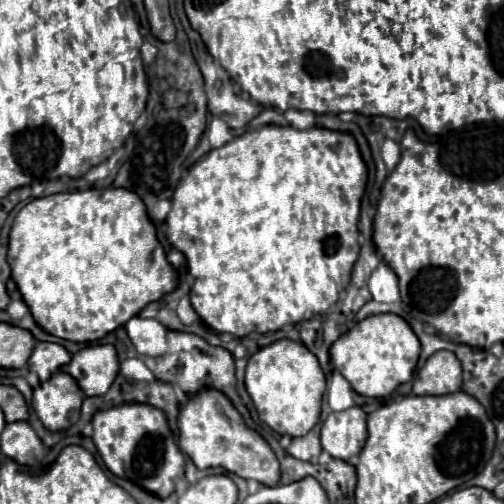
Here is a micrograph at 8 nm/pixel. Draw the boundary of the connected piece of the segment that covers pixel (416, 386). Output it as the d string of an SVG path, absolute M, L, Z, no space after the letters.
M435 352L413 380L413 394L451 394L461 390L461 366L453 352Z

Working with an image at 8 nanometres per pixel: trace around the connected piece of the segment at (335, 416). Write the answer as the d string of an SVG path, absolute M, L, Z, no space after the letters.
M359 406L331 412L321 426L321 446L337 460L353 460L367 440L365 412Z

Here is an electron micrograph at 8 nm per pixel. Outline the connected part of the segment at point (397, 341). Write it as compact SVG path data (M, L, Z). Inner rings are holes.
M379 314L365 318L347 334L339 336L329 350L329 358L331 366L341 372L341 376L357 394L369 398L385 398L399 384L405 384L413 378L419 352L421 344L403 318L395 314Z

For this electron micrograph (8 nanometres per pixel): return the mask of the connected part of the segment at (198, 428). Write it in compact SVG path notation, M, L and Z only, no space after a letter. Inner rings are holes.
M203 390L199 398L189 398L179 412L179 448L193 460L199 470L223 468L245 480L257 480L265 486L281 482L279 462L269 444L243 424L241 414L217 390Z

